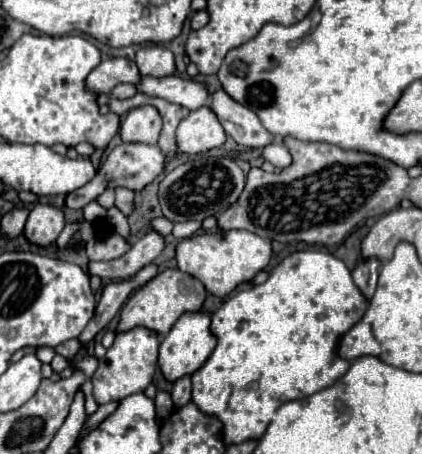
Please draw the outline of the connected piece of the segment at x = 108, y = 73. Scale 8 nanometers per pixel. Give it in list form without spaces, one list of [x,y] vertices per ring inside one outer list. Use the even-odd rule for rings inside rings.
[[[109,57],[103,59],[87,77],[87,87],[97,93],[109,93],[117,83],[133,83],[141,81],[139,69],[135,61],[125,57]]]

